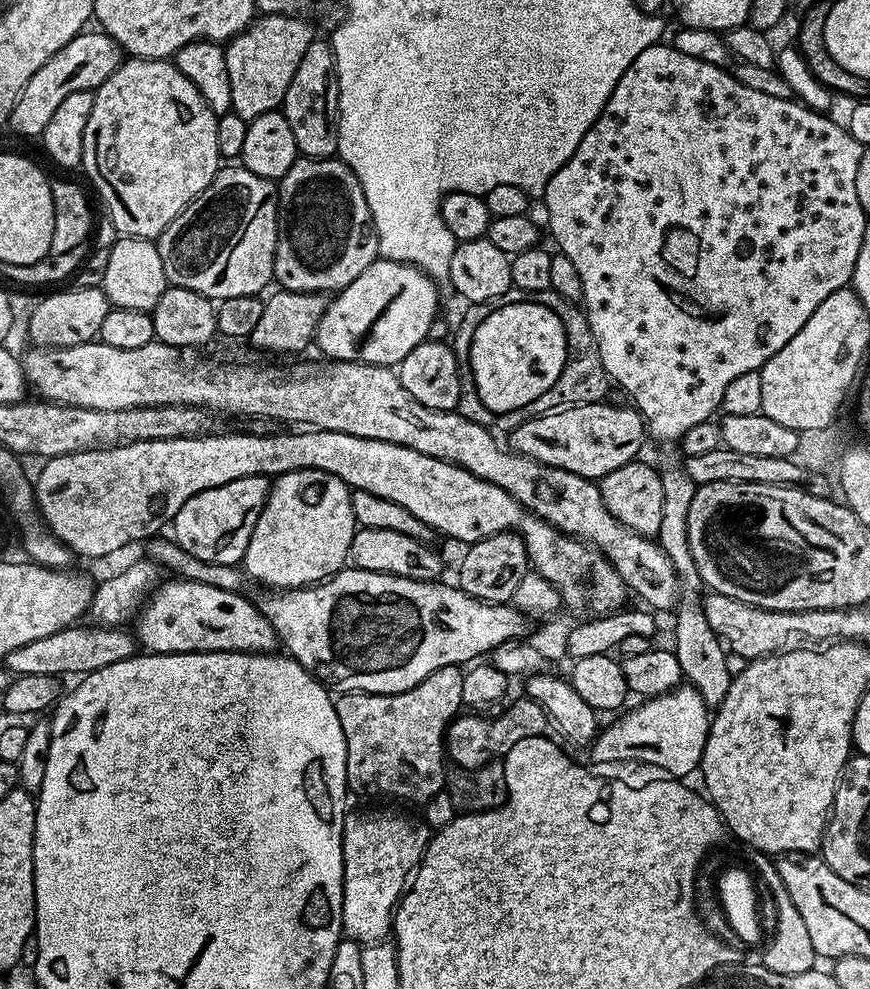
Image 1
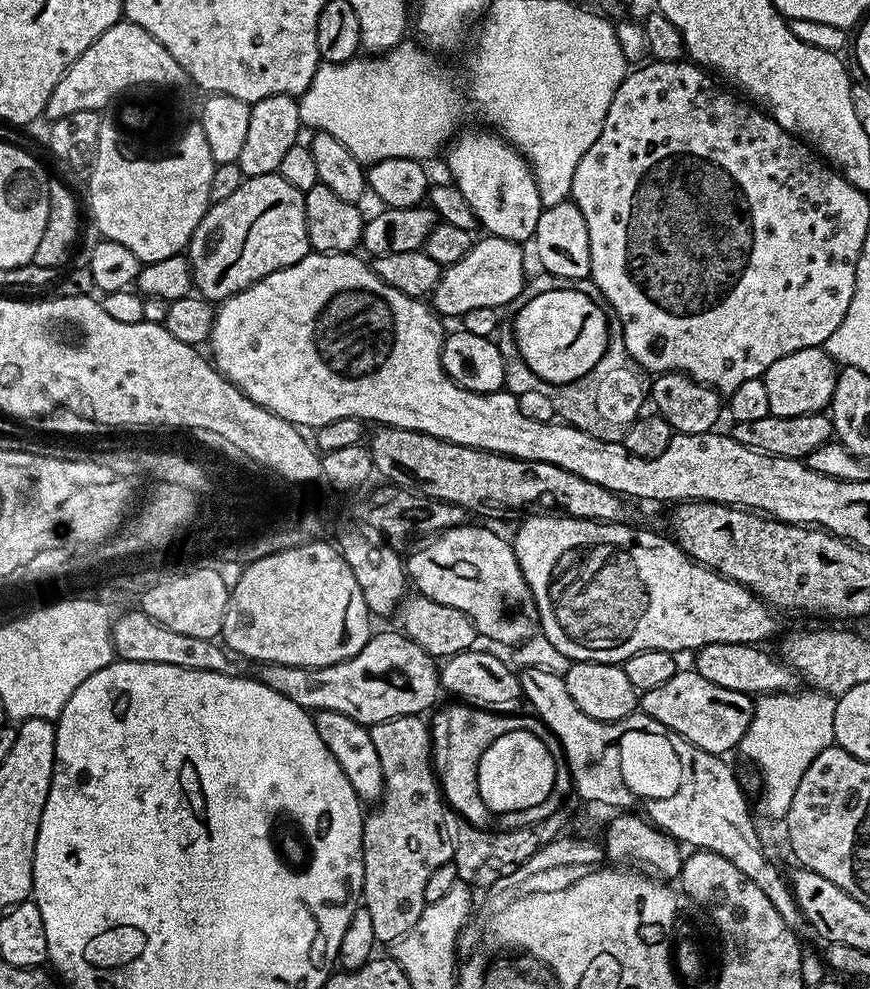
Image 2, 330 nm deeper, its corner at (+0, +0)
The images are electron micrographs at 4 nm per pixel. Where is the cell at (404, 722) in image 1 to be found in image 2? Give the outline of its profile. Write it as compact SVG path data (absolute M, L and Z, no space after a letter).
M423 715L399 716L382 724L371 725L374 747L382 758L384 795L373 812L364 817L364 891L362 906L370 914L374 938L381 945L391 946L415 928L425 908L426 882L444 863L456 859L456 829L454 813L444 801L440 781L432 765L432 734Z

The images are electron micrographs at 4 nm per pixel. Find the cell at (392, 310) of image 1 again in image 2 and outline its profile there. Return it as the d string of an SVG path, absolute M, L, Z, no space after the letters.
M485 235L484 240L477 239L470 251L461 260L447 265L441 271L440 280L436 283L436 289L430 294L430 304L441 317L456 316L463 318L470 310L482 310L483 308L503 309L503 304L511 300L521 299L520 291L524 288L524 252L519 243L507 240L501 236Z

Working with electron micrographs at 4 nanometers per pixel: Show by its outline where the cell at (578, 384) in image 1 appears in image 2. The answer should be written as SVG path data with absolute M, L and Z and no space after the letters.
M613 319L608 330L608 346L605 353L598 358L598 366L594 366L594 370L590 374L586 374L580 380L575 380L573 384L551 384L542 380L535 386L537 387L537 394L542 399L549 400L564 415L561 417L567 423L573 424L578 430L582 430L599 440L620 442L624 439L625 430L641 415L642 409L640 407L643 406L644 400L646 404L646 397L649 395L650 388L646 380L644 384L644 376L646 377L645 369L641 368L639 362L630 354L630 350L626 350L622 322Z

